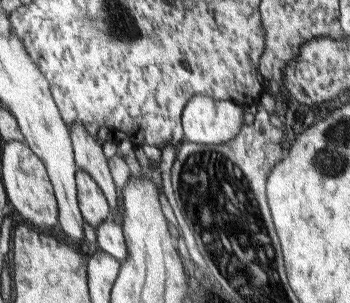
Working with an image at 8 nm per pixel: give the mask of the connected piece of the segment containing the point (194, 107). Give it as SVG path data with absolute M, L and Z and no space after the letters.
M193 95L181 111L183 141L201 145L219 145L231 141L241 121L241 105L231 101L215 101L209 95Z

